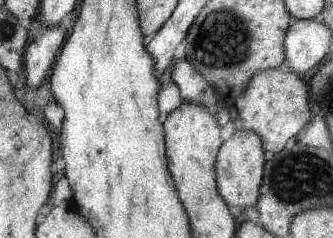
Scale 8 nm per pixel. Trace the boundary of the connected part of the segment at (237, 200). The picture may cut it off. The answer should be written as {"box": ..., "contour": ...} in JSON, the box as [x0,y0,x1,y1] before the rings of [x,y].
{"box":[215,130,264,208],"contour":[[[235,130],[229,140],[224,141],[224,150],[220,151],[220,162],[216,162],[215,170],[220,170],[220,194],[224,194],[224,202],[228,206],[248,208],[256,204],[258,190],[262,190],[264,173],[264,150],[262,139],[256,132]]]}

